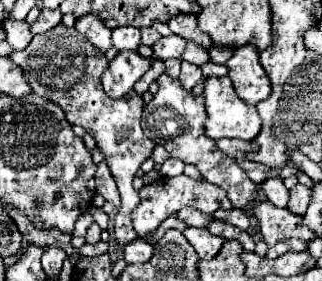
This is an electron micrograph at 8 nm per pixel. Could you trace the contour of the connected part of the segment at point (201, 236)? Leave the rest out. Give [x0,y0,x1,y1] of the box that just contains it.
[185,227,225,259]

